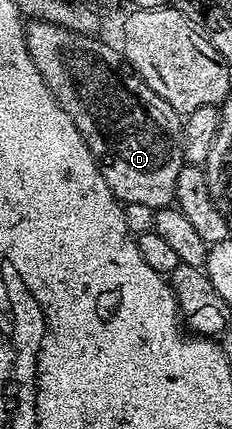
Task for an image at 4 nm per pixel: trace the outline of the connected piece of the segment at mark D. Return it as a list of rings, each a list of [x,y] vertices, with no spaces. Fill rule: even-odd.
[[[34,20],[27,25],[24,33],[24,41],[26,42],[28,53],[34,62],[34,66],[38,68],[38,74],[46,82],[46,86],[50,90],[52,97],[58,102],[58,106],[62,106],[62,110],[70,116],[70,122],[78,128],[78,134],[82,136],[86,142],[86,146],[96,158],[96,165],[100,167],[102,178],[106,178],[106,186],[110,186],[110,190],[116,195],[117,200],[123,202],[125,205],[141,203],[155,210],[169,207],[176,198],[176,183],[178,182],[178,174],[182,167],[182,152],[180,149],[182,144],[182,120],[178,113],[172,109],[170,102],[158,98],[158,94],[154,94],[154,90],[150,90],[150,86],[146,86],[143,80],[125,63],[121,53],[117,49],[115,52],[108,44],[99,44],[99,39],[91,36],[83,36],[77,32],[71,32],[62,26],[54,26],[50,22]]]

